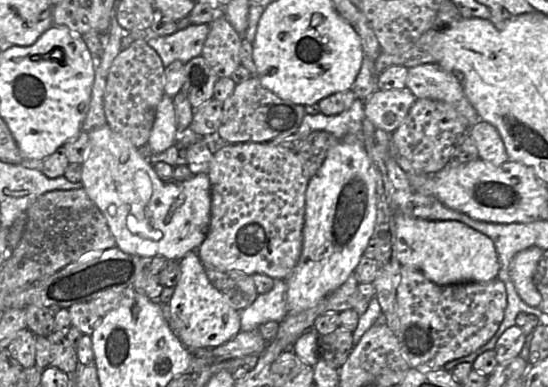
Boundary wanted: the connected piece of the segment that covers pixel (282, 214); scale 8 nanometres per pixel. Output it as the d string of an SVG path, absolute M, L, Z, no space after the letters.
M226 143L214 153L209 170L211 219L207 236L196 250L203 265L222 272L265 274L287 280L302 252L306 191L309 178L304 175L297 153L262 143Z

